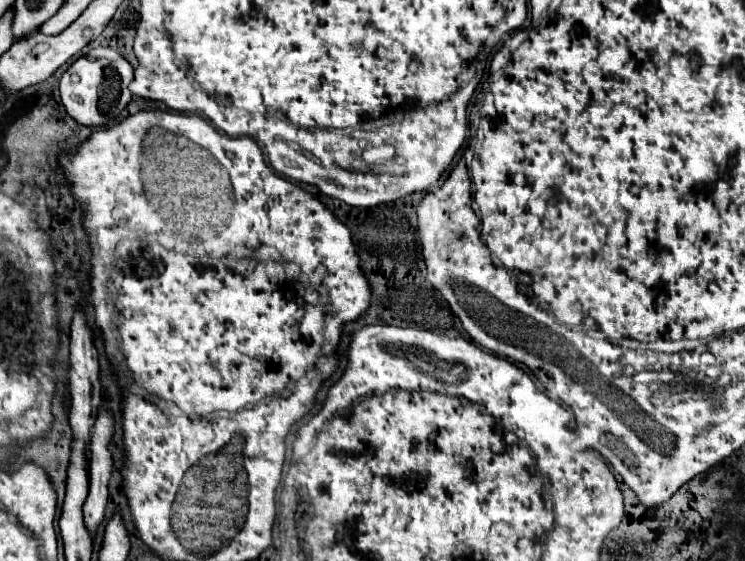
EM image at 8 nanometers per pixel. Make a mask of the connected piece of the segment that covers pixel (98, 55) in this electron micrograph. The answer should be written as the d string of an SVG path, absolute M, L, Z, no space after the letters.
M93 48L89 50L85 56L81 56L79 60L75 60L69 70L63 74L61 78L61 100L63 106L67 108L67 114L79 122L81 126L103 126L103 122L115 122L127 108L127 104L131 102L131 92L129 92L129 84L133 80L133 68L131 64L117 54L111 48Z

